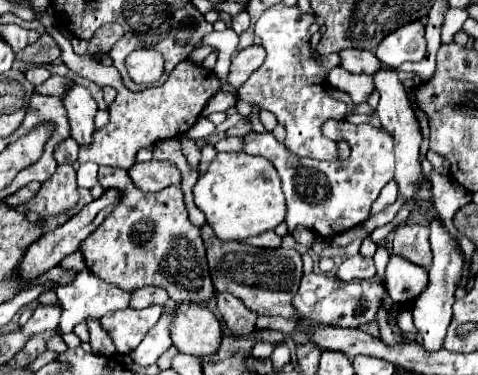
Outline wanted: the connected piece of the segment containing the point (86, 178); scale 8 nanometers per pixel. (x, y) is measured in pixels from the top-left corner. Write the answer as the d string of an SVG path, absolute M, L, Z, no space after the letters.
M94 162L80 164L78 168L78 186L80 188L92 188L98 182L98 166Z

